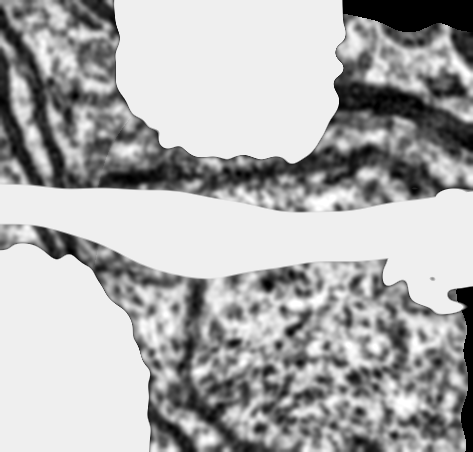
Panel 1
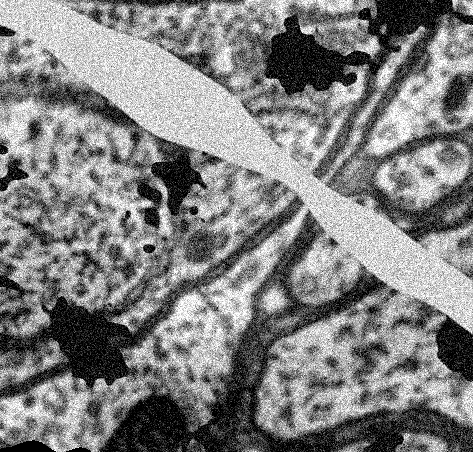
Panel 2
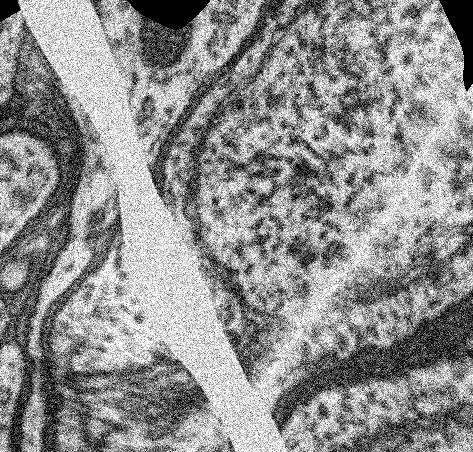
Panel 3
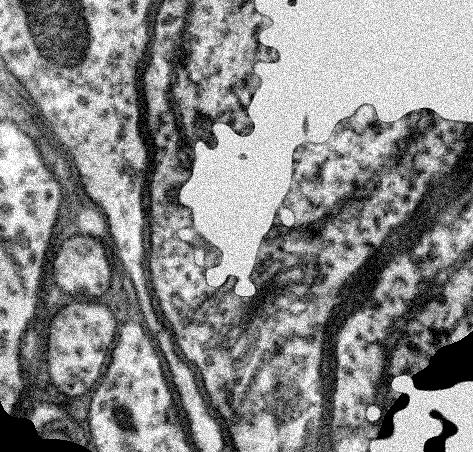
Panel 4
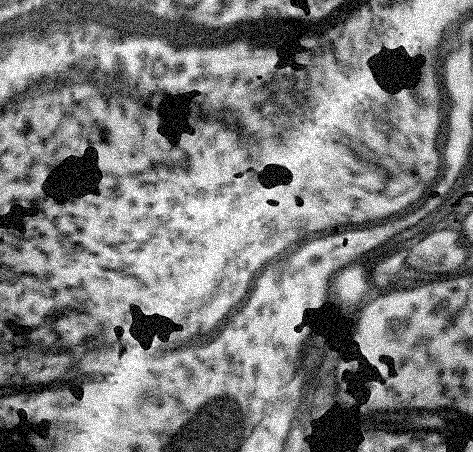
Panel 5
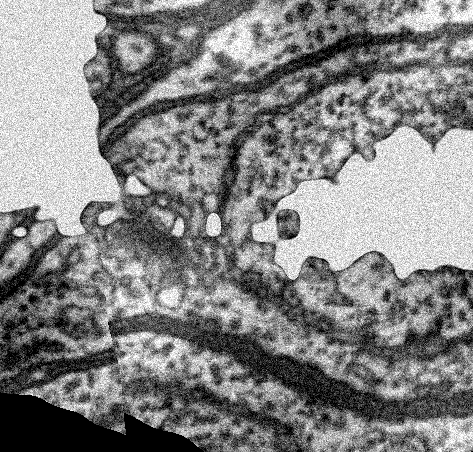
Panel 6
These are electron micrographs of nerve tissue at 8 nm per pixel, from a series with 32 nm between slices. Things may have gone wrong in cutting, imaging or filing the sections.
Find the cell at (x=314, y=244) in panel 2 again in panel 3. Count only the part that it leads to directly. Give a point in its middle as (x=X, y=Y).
(x=13, y=274)

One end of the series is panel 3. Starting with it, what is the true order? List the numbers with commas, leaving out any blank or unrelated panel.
3, 6, 1, 5, 4, 2

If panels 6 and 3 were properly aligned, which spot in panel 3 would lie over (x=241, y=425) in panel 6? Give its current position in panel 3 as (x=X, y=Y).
(x=435, y=429)

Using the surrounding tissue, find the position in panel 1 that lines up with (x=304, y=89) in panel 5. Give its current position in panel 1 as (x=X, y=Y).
(x=164, y=163)

